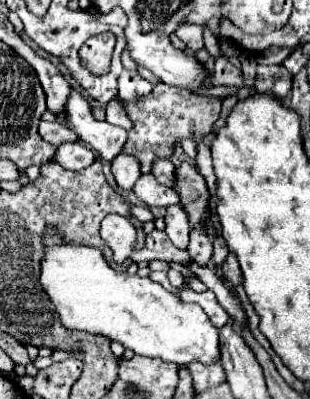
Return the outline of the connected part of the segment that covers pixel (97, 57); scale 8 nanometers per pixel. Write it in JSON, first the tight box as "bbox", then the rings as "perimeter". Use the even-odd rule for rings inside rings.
{"bbox":[79,33,115,73],"perimeter":[[[101,33],[91,37],[79,51],[79,55],[83,57],[81,59],[83,65],[89,67],[93,73],[107,73],[113,47],[115,47],[115,37],[111,33]]]}

